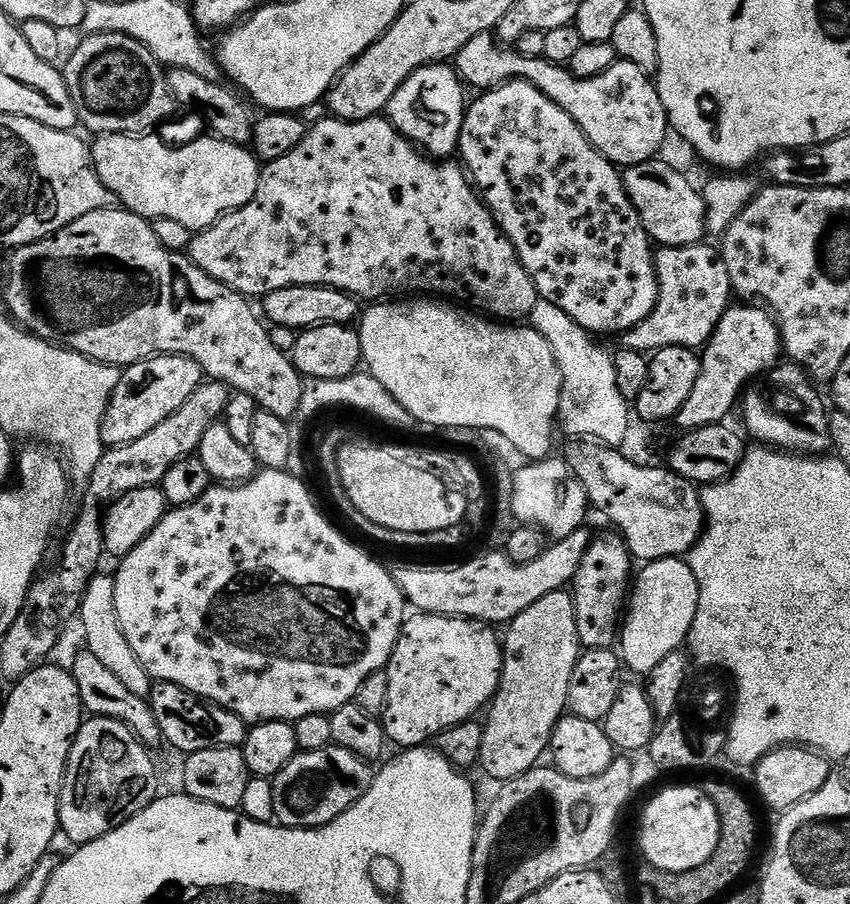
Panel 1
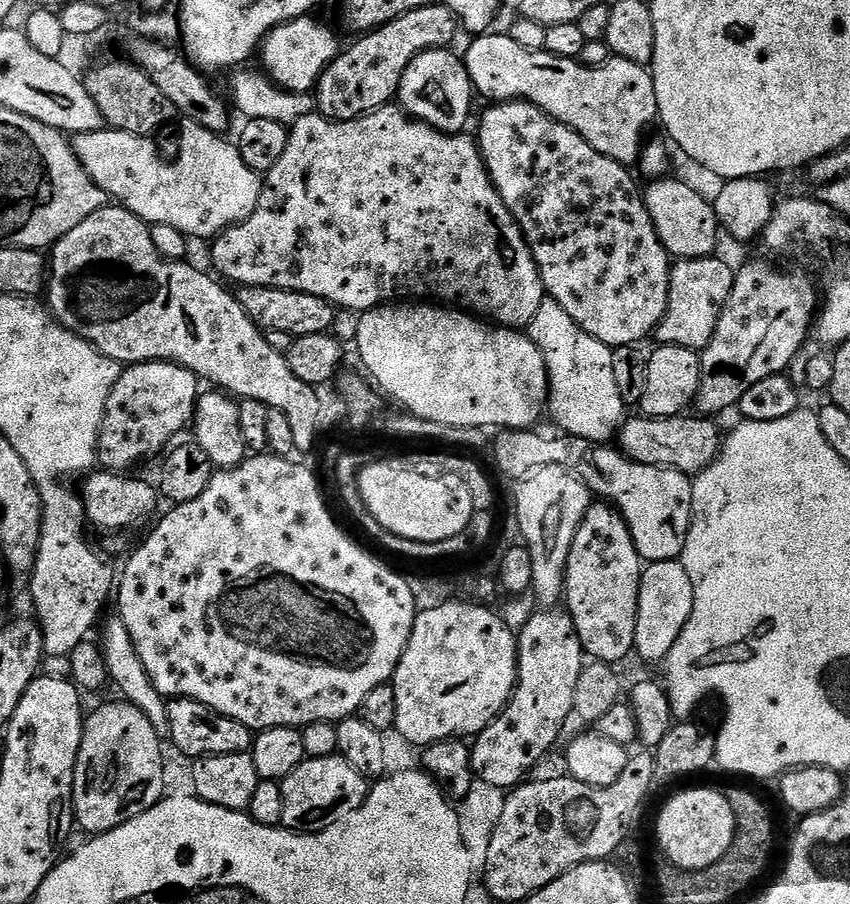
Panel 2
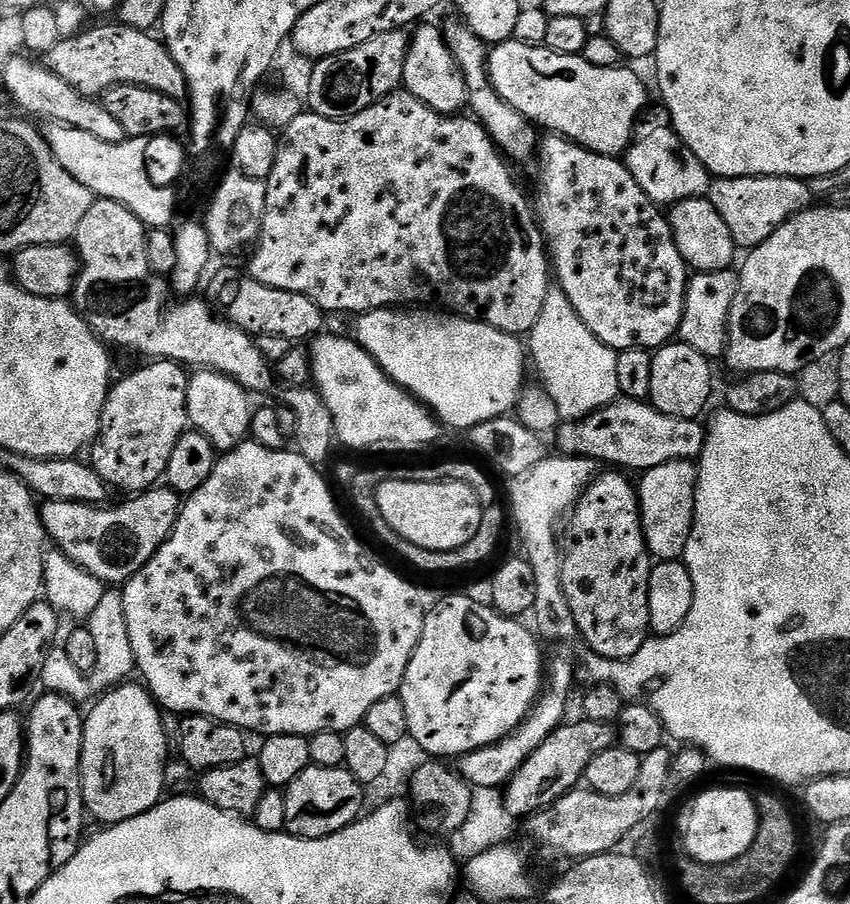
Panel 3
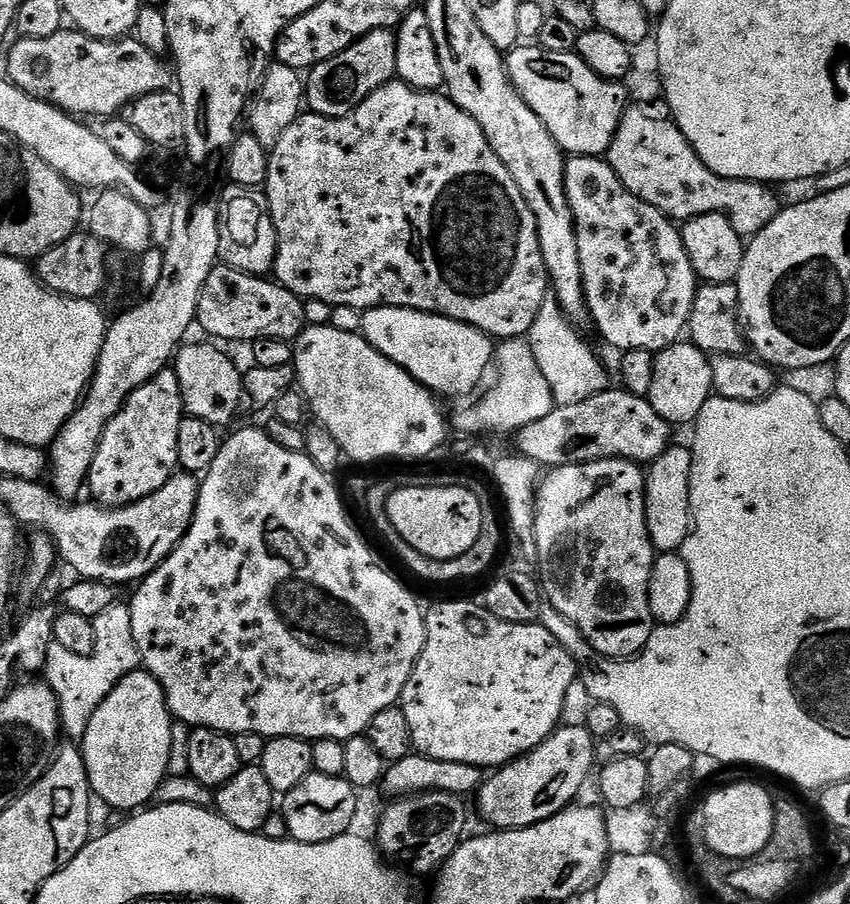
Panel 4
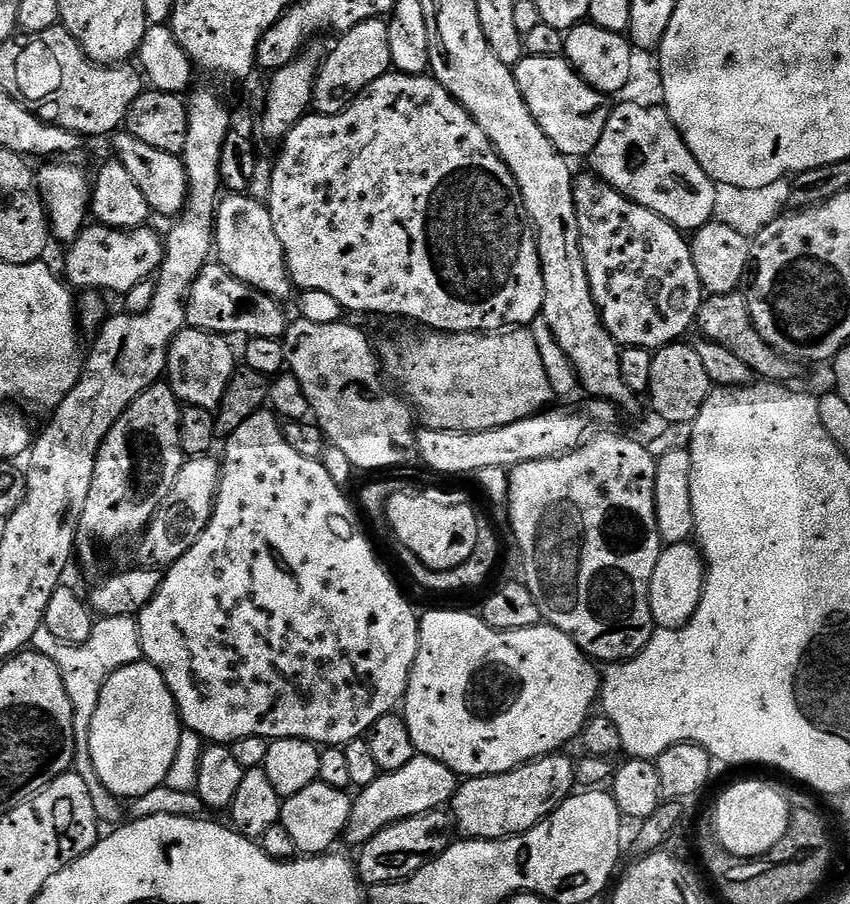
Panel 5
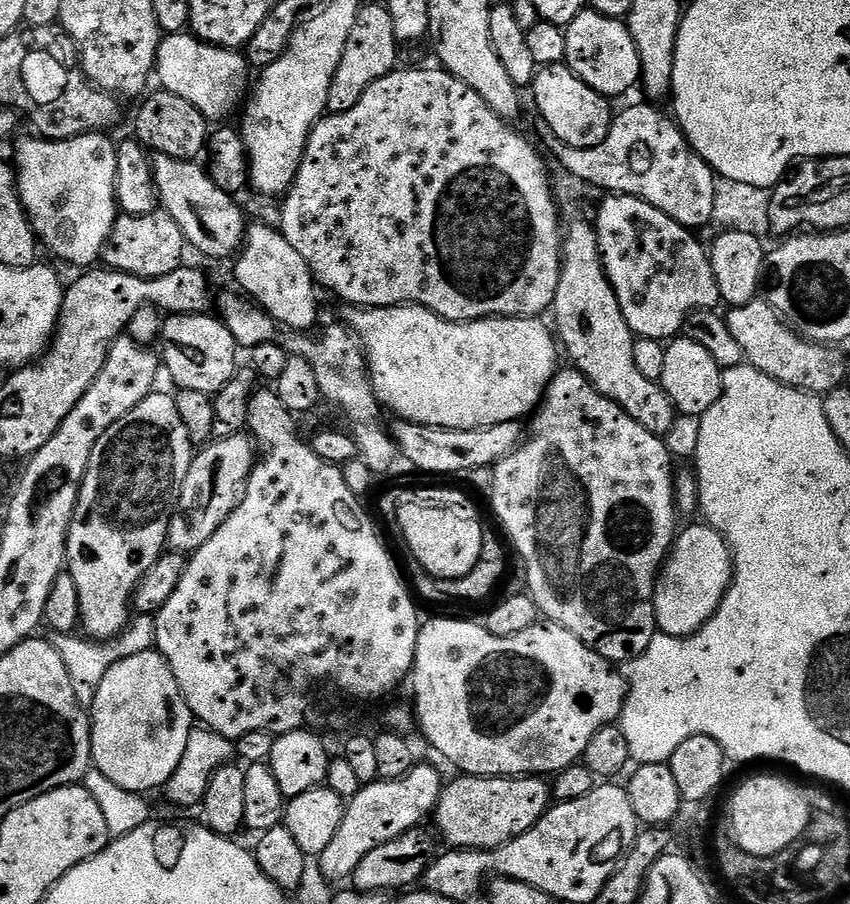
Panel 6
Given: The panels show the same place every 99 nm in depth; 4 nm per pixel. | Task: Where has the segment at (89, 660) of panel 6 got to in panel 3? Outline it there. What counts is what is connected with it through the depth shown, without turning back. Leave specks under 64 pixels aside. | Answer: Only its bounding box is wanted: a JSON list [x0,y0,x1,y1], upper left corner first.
[40,588,135,704]

